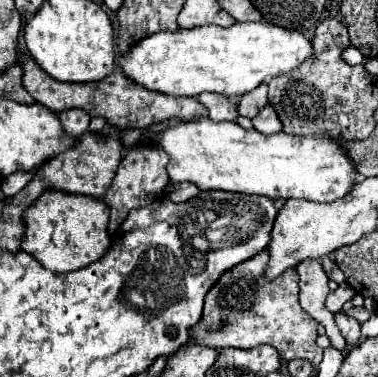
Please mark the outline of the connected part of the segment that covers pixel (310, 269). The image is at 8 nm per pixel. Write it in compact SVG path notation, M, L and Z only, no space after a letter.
M306 259L296 267L296 271L300 275L300 305L302 305L302 309L308 311L318 323L322 323L326 327L326 335L328 335L332 347L338 351L344 351L346 343L334 323L334 313L330 313L324 305L326 295L330 293L328 275L324 273L324 267L316 259Z

